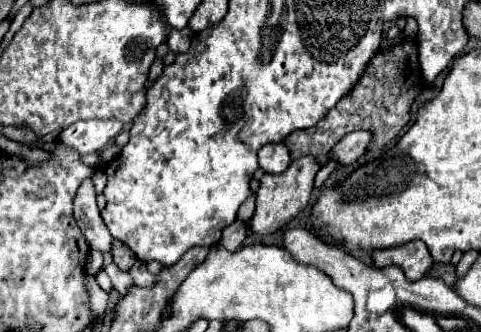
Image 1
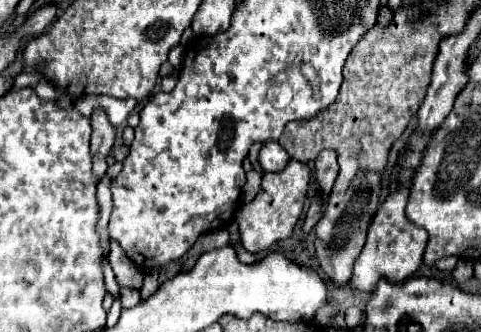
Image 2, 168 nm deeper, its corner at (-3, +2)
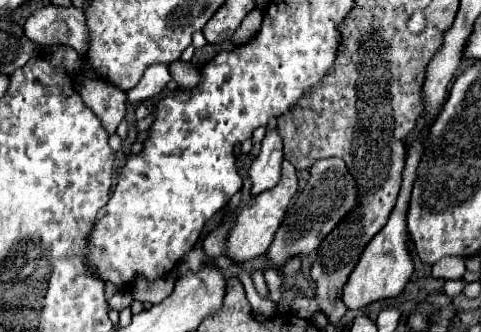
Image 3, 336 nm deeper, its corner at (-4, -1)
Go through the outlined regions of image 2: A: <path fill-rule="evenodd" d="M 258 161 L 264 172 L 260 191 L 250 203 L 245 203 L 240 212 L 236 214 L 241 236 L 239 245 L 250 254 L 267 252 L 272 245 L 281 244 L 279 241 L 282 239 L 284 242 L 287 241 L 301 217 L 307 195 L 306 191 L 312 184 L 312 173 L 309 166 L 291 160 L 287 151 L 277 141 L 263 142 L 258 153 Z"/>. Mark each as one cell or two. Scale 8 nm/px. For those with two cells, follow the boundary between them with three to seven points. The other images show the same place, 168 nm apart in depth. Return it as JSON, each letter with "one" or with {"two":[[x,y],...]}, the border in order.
{"A":{"two":[[290,159],[282,170],[266,172],[264,174]]}}

